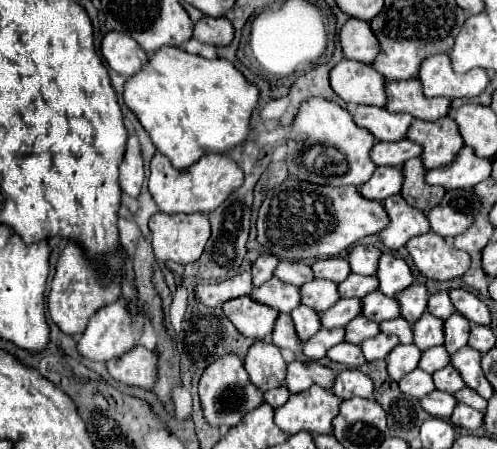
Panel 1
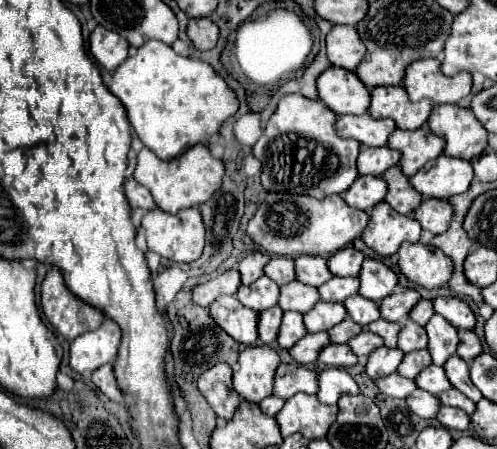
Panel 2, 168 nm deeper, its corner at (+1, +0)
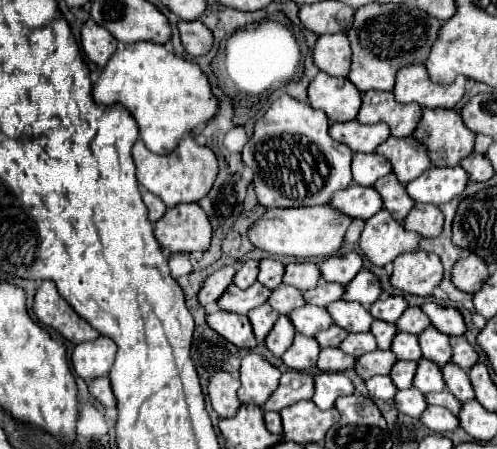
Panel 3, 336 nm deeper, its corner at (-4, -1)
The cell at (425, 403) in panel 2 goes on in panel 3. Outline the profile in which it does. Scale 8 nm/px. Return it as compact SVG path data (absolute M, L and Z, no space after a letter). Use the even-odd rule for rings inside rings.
M409 387L405 391L397 391L393 401L395 401L397 411L401 411L403 415L409 415L409 417L419 417L423 413L423 409L427 407L425 395L421 391L417 391L415 387Z

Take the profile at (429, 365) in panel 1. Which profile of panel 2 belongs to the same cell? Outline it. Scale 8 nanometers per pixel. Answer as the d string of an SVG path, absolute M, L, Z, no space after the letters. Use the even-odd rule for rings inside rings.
M416 350L404 356L398 374L406 376L406 378L416 378L416 374L420 374L420 370L424 370L424 366L432 364L432 356L428 354L428 350Z

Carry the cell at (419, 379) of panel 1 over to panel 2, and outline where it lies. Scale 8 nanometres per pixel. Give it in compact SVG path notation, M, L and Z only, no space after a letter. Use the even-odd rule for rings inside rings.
M390 374L390 376L384 376L380 380L376 380L378 388L392 396L392 398L408 398L408 394L412 394L412 390L416 390L416 382L410 380L410 378L400 378L400 374Z

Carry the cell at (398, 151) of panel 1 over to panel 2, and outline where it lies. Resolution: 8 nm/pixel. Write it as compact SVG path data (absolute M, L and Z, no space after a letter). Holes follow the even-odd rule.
M388 146L382 148L362 148L360 156L358 156L358 172L360 176L366 174L382 174L386 172L390 166L396 166L400 160L400 152L392 150Z

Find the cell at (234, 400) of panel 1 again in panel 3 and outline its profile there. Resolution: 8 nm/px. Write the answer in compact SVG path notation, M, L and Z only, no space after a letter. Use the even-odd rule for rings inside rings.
M217 371L209 381L209 399L219 417L233 417L241 407L237 399L239 379L231 373Z

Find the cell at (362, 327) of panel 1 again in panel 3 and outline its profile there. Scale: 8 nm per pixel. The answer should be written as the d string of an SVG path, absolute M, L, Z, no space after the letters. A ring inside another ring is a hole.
M333 325L333 327L329 327L329 329L315 335L319 347L337 347L345 337L347 337L347 331L337 327L337 325Z

